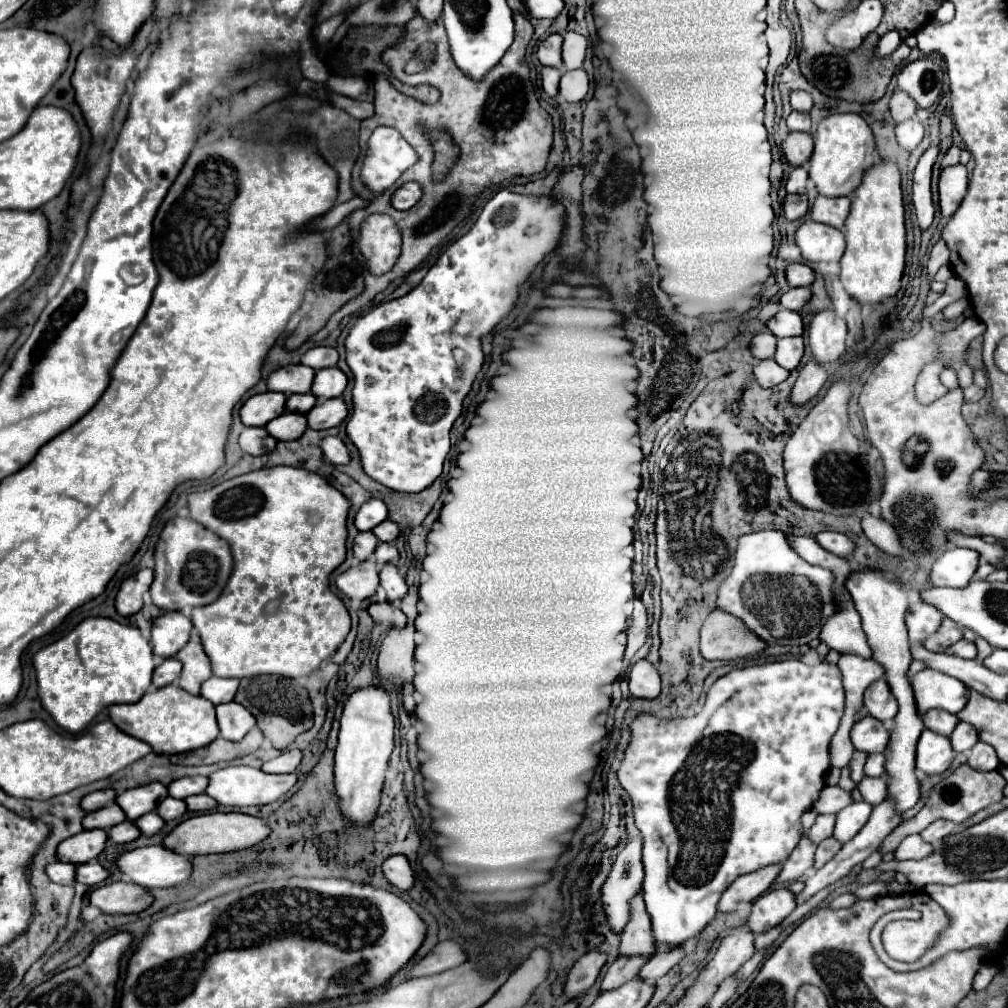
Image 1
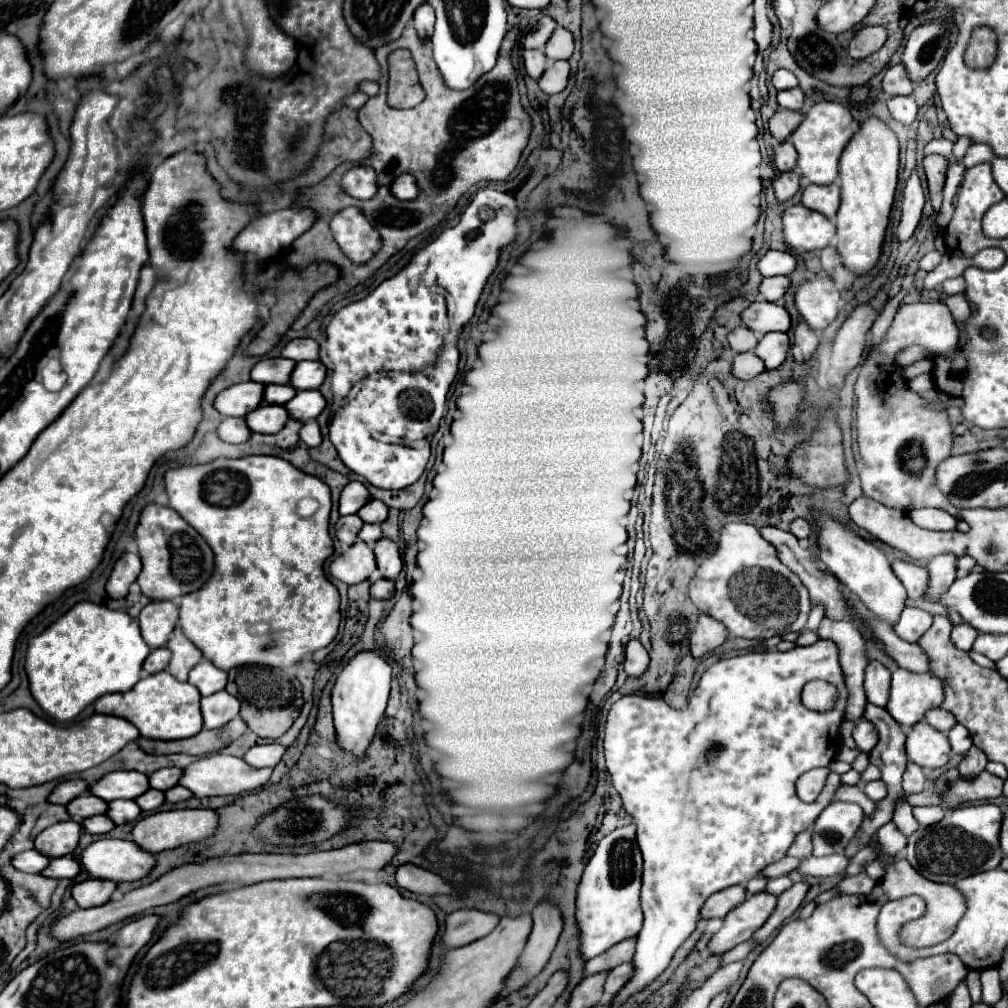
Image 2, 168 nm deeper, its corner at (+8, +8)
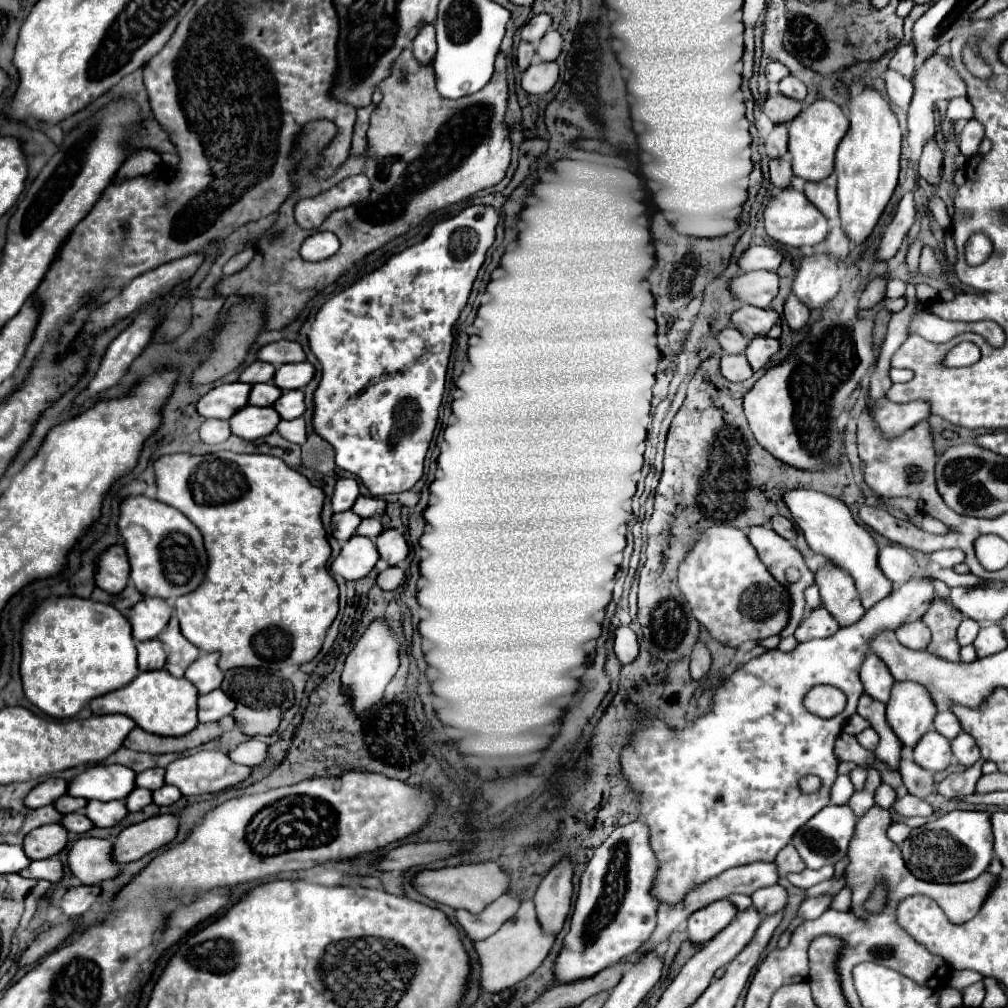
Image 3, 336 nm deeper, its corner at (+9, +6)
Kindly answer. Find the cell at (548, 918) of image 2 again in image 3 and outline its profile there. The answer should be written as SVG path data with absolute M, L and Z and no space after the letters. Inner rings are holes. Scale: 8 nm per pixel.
M563 857L559 863L553 865L553 869L549 869L535 891L533 901L537 909L537 919L547 933L557 935L567 919L573 897L571 879L573 863L569 857Z

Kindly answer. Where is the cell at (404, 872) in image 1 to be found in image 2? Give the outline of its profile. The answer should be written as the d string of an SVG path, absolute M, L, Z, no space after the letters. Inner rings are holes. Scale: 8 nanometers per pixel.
M400 865L396 869L396 883L402 889L408 889L418 895L436 895L436 893L452 893L450 883L442 877L416 867L416 865Z

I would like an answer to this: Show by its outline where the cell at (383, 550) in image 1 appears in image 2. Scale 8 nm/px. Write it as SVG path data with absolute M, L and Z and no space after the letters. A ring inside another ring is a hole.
M364 525L358 537L360 537L364 543L368 543L368 545L374 545L378 539L382 539L380 525Z

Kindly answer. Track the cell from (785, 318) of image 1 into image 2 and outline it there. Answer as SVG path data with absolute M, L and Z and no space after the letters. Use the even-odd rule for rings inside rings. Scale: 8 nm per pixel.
M754 301L744 313L742 323L756 333L768 331L788 331L790 329L790 315L788 311L770 301Z

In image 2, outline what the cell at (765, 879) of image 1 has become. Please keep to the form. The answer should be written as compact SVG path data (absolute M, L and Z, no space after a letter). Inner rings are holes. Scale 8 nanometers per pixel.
M738 885L738 887L722 889L722 891L714 893L714 895L710 895L710 899L704 903L702 917L706 917L706 919L710 919L710 917L724 917L730 909L740 905L742 899L746 899L746 887Z

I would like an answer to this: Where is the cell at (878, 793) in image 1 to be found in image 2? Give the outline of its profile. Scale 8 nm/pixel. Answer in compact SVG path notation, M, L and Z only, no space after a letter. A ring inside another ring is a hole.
M868 781L862 791L872 799L872 801L880 801L886 797L886 785L882 781Z

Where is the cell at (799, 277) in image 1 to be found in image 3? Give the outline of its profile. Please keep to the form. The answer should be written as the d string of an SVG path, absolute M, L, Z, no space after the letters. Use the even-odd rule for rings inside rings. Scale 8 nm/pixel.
M749 245L749 249L743 251L743 255L737 259L737 265L745 273L757 271L757 269L777 271L781 261L783 261L783 255L779 253L777 247L773 247L773 245Z

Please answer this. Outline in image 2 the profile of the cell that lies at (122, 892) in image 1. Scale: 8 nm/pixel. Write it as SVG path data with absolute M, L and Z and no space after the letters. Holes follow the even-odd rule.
M86 879L82 883L76 883L72 887L72 897L76 899L78 907L88 909L88 907L98 907L110 901L110 895L114 893L116 883L108 879Z

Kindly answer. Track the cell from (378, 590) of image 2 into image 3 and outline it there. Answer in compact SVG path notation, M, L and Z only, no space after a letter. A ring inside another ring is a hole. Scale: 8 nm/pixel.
M387 567L385 571L379 573L377 577L377 585L385 591L393 591L397 587L401 587L405 583L405 571L401 567Z

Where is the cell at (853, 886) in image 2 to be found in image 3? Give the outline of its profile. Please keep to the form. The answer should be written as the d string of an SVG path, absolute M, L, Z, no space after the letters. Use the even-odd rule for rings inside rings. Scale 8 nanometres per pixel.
M813 897L813 899L805 899L805 901L799 905L797 917L801 917L803 921L817 919L823 911L829 909L831 899L833 899L833 897Z

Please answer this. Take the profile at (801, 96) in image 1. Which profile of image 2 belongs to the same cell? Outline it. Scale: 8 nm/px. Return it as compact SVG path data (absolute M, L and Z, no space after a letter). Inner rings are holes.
M786 69L776 71L774 77L772 77L772 83L774 83L774 87L776 87L778 91L786 91L786 89L794 89L794 87L798 87L798 79L796 79L796 75L790 73L790 71L786 71Z

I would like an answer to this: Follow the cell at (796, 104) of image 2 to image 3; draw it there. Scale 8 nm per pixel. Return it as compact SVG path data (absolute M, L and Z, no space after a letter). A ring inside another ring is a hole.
M787 75L787 77L783 77L783 79L779 81L779 91L781 91L783 95L787 95L787 97L797 99L797 101L803 101L805 95L807 95L805 83L799 81L799 79L793 77L793 75Z

